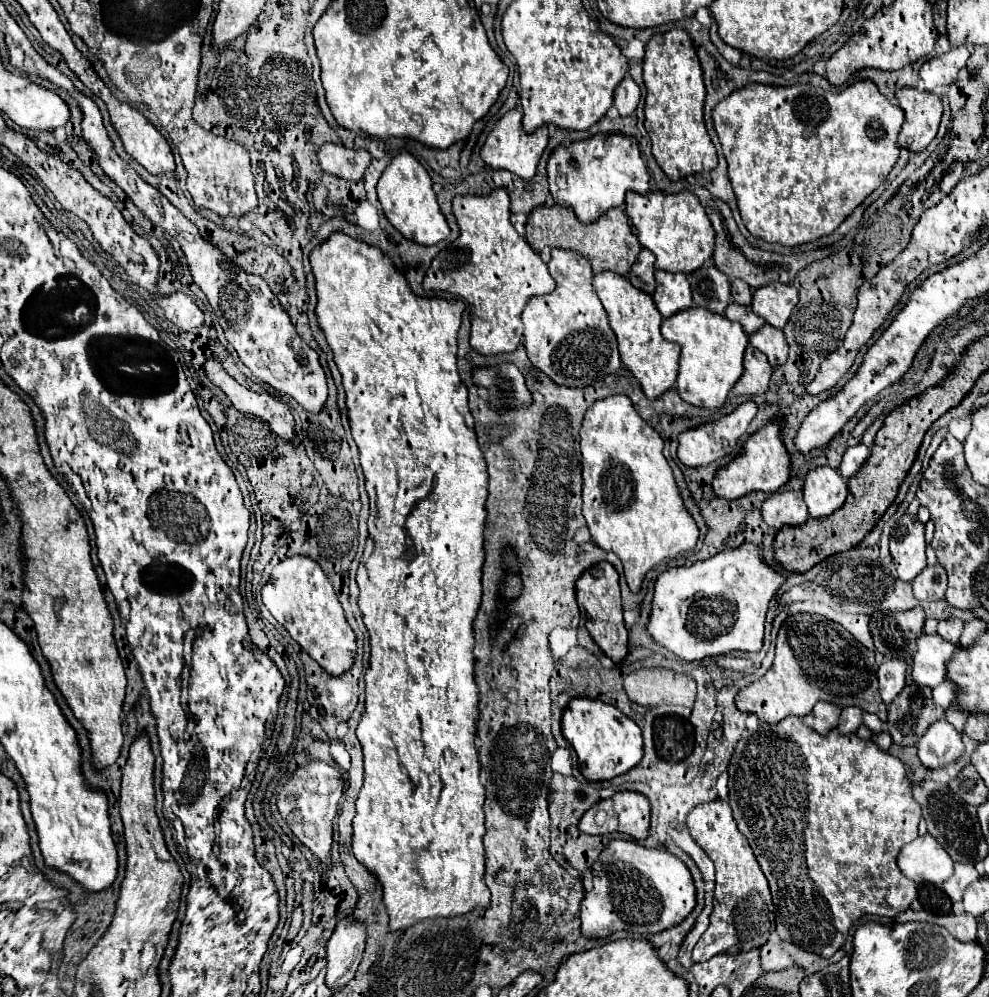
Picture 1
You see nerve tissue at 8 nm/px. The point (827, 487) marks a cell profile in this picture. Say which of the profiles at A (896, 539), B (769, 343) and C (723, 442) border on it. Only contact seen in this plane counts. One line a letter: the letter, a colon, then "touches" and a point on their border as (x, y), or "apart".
A: apart
B: apart
C: apart

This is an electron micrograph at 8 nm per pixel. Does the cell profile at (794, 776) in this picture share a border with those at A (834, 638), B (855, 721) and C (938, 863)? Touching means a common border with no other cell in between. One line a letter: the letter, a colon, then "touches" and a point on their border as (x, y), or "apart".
A: touches (781, 719)
B: touches (844, 732)
C: touches (899, 867)

